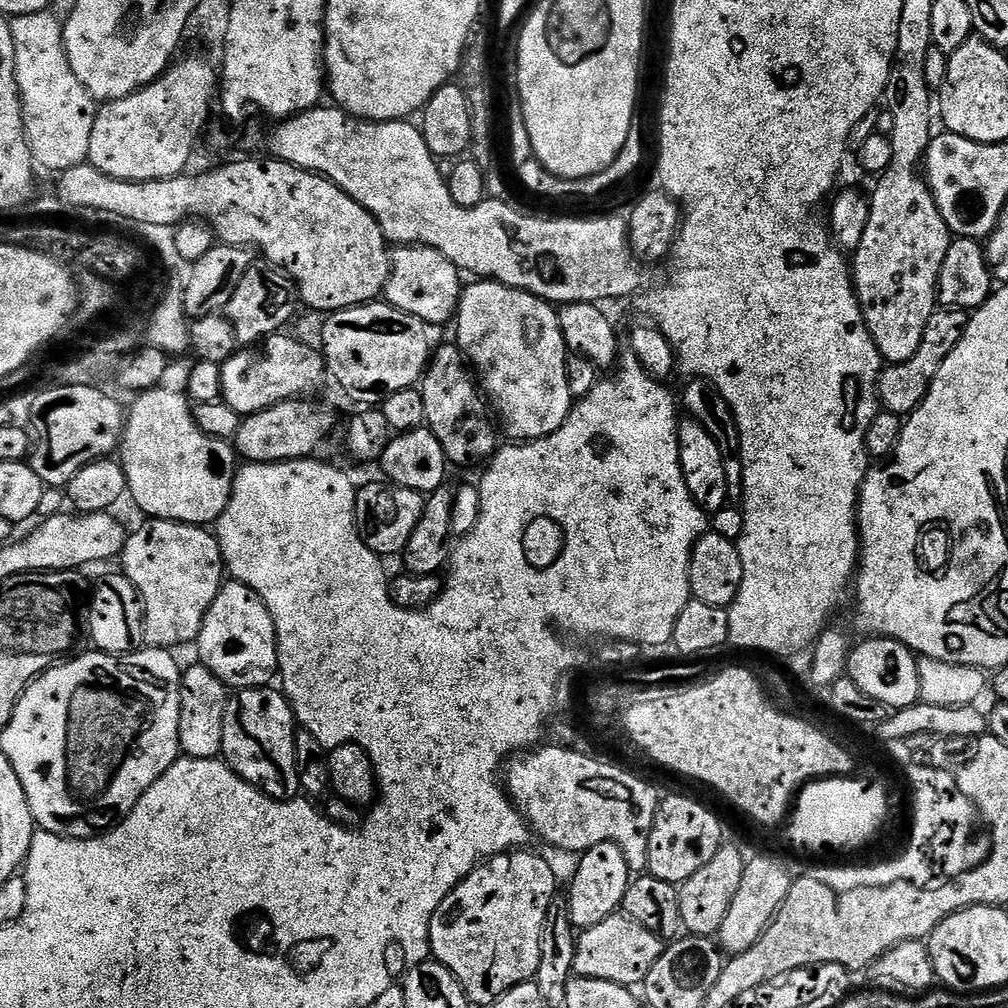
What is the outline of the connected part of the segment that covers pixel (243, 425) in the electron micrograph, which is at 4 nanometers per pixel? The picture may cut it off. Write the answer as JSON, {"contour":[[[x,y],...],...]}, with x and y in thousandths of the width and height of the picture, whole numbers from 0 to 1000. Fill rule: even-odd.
{"contour":[[[304,395],[276,399],[256,411],[248,411],[238,418],[232,434],[232,444],[239,457],[248,460],[279,460],[285,456],[305,456],[313,453],[317,439],[333,425],[333,409],[325,401],[308,401]]]}

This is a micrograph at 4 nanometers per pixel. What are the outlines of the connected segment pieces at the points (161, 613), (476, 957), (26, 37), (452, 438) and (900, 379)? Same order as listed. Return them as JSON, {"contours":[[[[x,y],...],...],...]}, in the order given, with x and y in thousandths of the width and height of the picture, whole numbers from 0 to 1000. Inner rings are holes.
{"contours":[[[[148,515],[135,529],[123,537],[121,557],[122,570],[139,586],[143,596],[143,639],[148,643],[175,645],[178,639],[189,640],[198,631],[200,617],[216,593],[218,583],[224,578],[222,555],[218,549],[218,537],[205,523],[181,520],[178,516]]],[[[509,843],[488,849],[475,857],[435,899],[427,915],[425,938],[430,953],[450,966],[469,997],[491,997],[502,982],[529,971],[534,962],[538,938],[538,919],[546,903],[546,895],[553,892],[552,865],[532,845]]],[[[52,10],[11,17],[14,65],[24,110],[24,132],[32,158],[48,171],[59,173],[87,162],[89,133],[97,101],[77,81],[63,49],[63,25]]],[[[451,340],[440,341],[434,349],[432,346],[428,350],[415,384],[419,391],[419,399],[423,403],[421,420],[425,428],[431,431],[431,435],[435,435],[440,447],[440,455],[445,461],[476,459],[479,461],[481,457],[492,451],[494,425],[490,420],[485,398],[478,392],[462,360],[460,350]]],[[[930,305],[923,319],[919,319],[919,331],[915,331],[915,343],[911,343],[907,355],[902,355],[899,359],[881,361],[874,368],[873,377],[869,381],[869,392],[876,408],[900,415],[913,402],[919,395],[931,367],[935,367],[935,359],[938,359],[938,355],[946,351],[946,343],[954,339],[954,331],[958,327],[961,316],[961,311],[955,306]]]]}

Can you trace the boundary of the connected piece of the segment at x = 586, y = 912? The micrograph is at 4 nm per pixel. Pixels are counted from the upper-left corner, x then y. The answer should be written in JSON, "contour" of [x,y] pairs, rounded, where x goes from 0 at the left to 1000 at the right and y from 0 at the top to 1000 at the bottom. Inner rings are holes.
{"contour":[[[594,837],[574,850],[575,858],[567,869],[567,878],[563,881],[562,892],[567,919],[578,923],[593,919],[601,911],[612,908],[619,896],[619,888],[629,866],[623,862],[621,847],[611,837]]]}

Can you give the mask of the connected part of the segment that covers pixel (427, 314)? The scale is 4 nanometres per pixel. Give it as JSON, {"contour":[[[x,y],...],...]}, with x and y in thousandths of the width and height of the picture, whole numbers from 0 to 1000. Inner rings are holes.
{"contour":[[[402,242],[393,244],[388,247],[389,267],[385,273],[385,284],[383,287],[384,301],[389,305],[399,308],[403,312],[407,312],[411,315],[415,315],[421,321],[432,323],[432,321],[440,321],[451,314],[456,304],[456,292],[458,289],[458,271],[455,266],[450,264],[450,260],[446,260],[446,256],[442,256],[442,252],[435,252],[435,248],[431,248],[422,242]]]}

